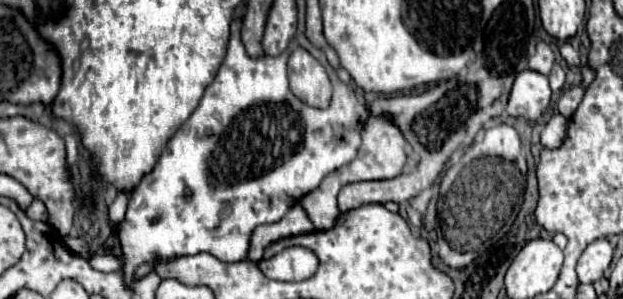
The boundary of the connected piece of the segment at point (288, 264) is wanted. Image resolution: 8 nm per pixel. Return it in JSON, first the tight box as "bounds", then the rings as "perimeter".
{"bounds":[261,246,319,282],"perimeter":[[[294,246],[284,249],[271,259],[261,260],[263,274],[273,280],[299,282],[311,278],[319,268],[319,258],[309,249]]]}

